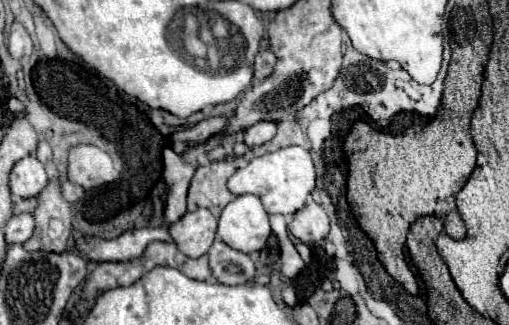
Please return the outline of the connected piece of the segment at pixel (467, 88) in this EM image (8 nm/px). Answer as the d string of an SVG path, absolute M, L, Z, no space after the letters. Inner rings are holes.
M451 43L451 63L445 77L443 99L437 115L421 133L393 135L365 121L356 121L345 139L349 159L347 201L359 227L371 237L385 271L399 281L409 295L417 295L417 279L403 257L409 225L417 217L435 215L443 219L445 233L453 239L465 239L465 225L455 205L455 193L461 191L475 169L477 149L473 145L469 123L479 105L483 69L489 47L471 47L471 43Z

